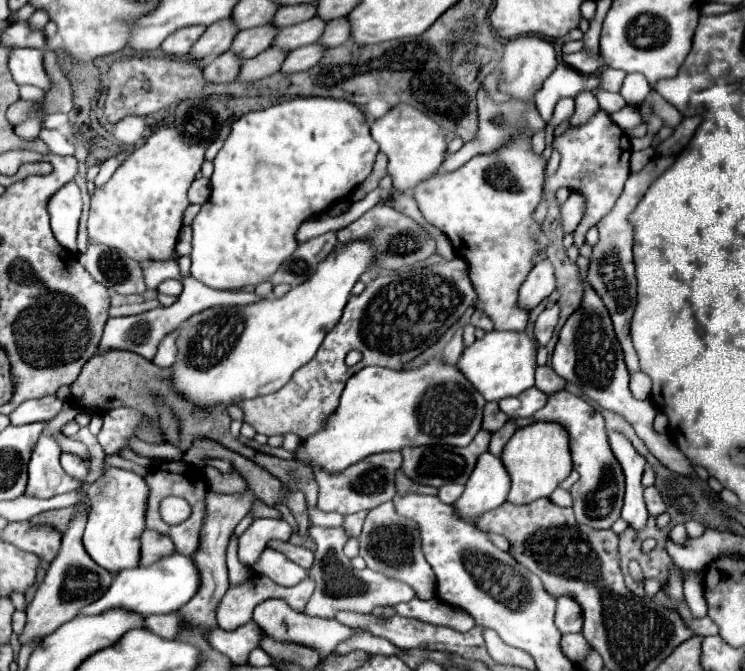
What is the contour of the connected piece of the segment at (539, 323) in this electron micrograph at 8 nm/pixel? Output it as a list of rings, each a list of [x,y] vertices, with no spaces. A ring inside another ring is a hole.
[[[554,304],[552,308],[546,308],[540,316],[538,316],[538,320],[536,320],[536,330],[534,330],[534,334],[536,334],[536,340],[542,344],[542,346],[546,346],[548,344],[548,340],[550,340],[550,336],[552,336],[552,332],[554,332],[554,326],[556,326],[556,322],[558,322],[558,304]]]

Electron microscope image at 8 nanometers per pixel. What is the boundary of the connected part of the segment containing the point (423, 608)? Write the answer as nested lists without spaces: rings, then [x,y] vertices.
[[[432,598],[432,600],[410,600],[406,604],[396,604],[394,612],[398,616],[406,616],[406,618],[418,618],[423,622],[434,625],[447,626],[455,630],[472,630],[476,624],[472,620],[472,616],[468,616],[468,612],[460,610],[460,608],[452,608],[450,604],[444,604],[440,598]]]

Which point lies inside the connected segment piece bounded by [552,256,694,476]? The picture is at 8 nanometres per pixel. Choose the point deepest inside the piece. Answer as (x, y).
(587, 354)

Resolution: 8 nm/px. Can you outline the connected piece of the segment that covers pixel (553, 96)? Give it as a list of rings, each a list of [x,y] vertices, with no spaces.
[[[558,64],[556,70],[548,76],[542,88],[534,96],[534,104],[548,126],[552,126],[554,106],[560,98],[574,98],[582,90],[596,90],[600,86],[600,74],[584,76],[566,64]]]

